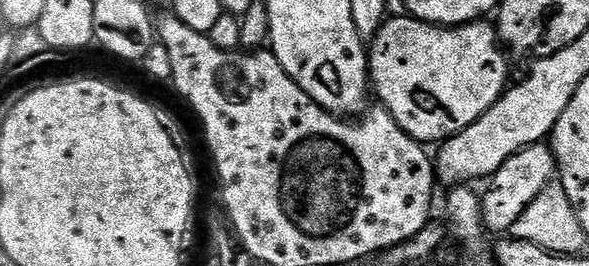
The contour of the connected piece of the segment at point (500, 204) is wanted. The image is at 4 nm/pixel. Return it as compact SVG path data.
M546 142L529 145L521 149L521 153L509 157L509 161L505 161L505 165L501 165L501 169L497 169L497 173L486 180L487 192L482 192L481 195L484 228L488 232L510 232L517 217L521 217L521 213L529 207L533 197L537 197L537 193L541 193L541 189L547 187L556 175L555 155Z

